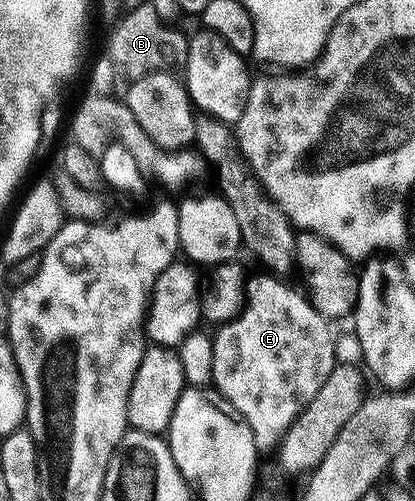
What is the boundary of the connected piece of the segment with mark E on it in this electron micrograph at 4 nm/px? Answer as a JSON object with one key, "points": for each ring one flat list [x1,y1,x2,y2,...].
{"points":[[270,272,255,274,246,279,245,301,238,314,229,322,222,323,219,331,213,334,213,376,214,389,233,404,236,414,240,414,253,432,253,440,260,451,270,451,278,447,279,441,293,424,293,420,317,396,321,384,329,380,336,360,335,339,332,323,323,318,302,293,290,290,286,281,280,280]]}

